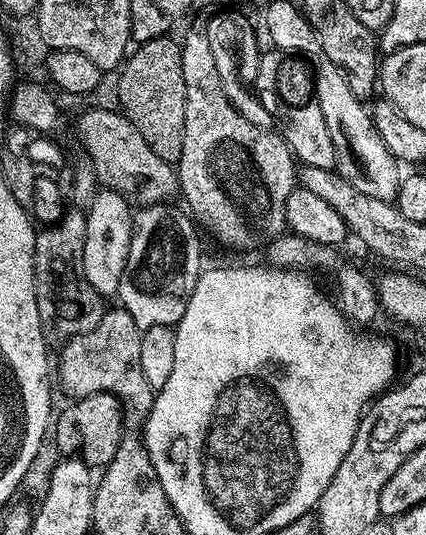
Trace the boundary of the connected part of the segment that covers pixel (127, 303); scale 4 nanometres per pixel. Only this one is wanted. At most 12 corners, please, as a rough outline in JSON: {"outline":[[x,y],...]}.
{"outline":[[189,212],[134,213],[116,297],[139,329],[177,326],[204,268]]}

